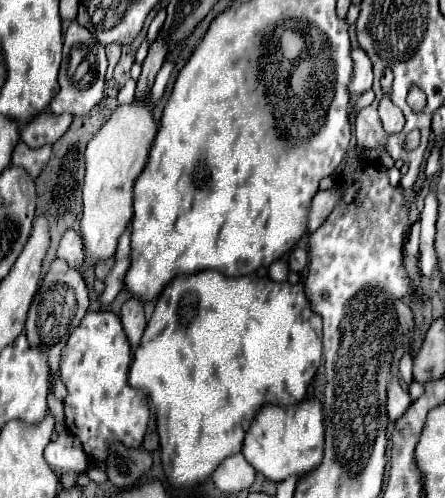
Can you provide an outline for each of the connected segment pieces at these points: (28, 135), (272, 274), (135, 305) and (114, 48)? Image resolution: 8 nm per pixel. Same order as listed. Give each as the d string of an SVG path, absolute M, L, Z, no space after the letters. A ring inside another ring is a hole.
M50 110L40 112L34 116L20 132L20 138L30 148L40 148L44 144L54 144L70 126L72 116L70 114L50 114Z
M283 259L276 260L270 264L268 268L268 278L272 278L274 282L284 282L288 278L289 270L287 262Z
M130 298L120 312L122 324L124 324L124 332L126 338L132 346L132 350L138 346L138 340L142 336L142 330L146 328L146 318L144 318L144 304L140 298Z
M108 44L108 46L106 46L108 72L112 72L112 70L114 70L114 66L118 64L118 60L120 60L120 50L122 50L122 46L120 46L120 44Z

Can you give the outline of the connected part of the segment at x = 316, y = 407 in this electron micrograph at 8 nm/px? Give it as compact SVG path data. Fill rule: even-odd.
M302 400L292 406L266 404L254 416L250 430L246 432L242 454L256 472L272 482L282 482L290 474L304 476L322 462L324 452L324 422L322 404L318 400Z

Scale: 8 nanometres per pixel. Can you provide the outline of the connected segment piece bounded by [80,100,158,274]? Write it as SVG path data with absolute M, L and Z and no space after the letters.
M148 100L130 102L118 106L112 118L88 142L86 176L82 184L84 210L80 220L80 236L84 244L84 264L80 268L82 274L86 274L86 270L94 270L102 260L114 256L118 238L132 218L132 186L146 164L156 128L158 124L154 122L152 110L148 110Z

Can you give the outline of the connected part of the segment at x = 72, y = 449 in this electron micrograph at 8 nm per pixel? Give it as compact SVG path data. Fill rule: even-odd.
M66 432L48 444L46 462L58 472L58 476L64 476L68 472L86 472L88 468L86 452L82 448L76 448L72 436Z

